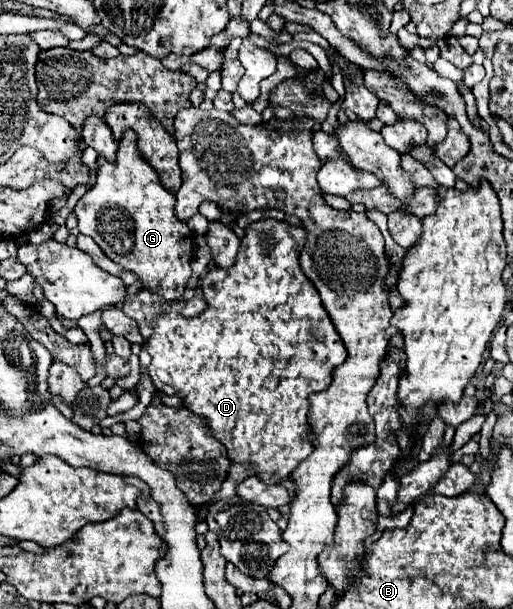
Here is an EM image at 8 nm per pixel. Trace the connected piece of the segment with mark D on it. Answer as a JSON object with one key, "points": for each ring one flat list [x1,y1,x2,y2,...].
{"points":[[255,222,245,228,235,266,213,266,201,278,201,290,207,300,205,312,193,318,163,314,157,318,147,350,151,354,149,376,157,390,177,394,191,412,203,416,215,438,227,444,229,458,239,464,251,464,257,476,267,484,285,480,291,470,313,452,313,434,309,424,309,394,325,390,331,374,347,358,339,338,313,282,299,266,299,254,307,242,307,230,271,222]]}

